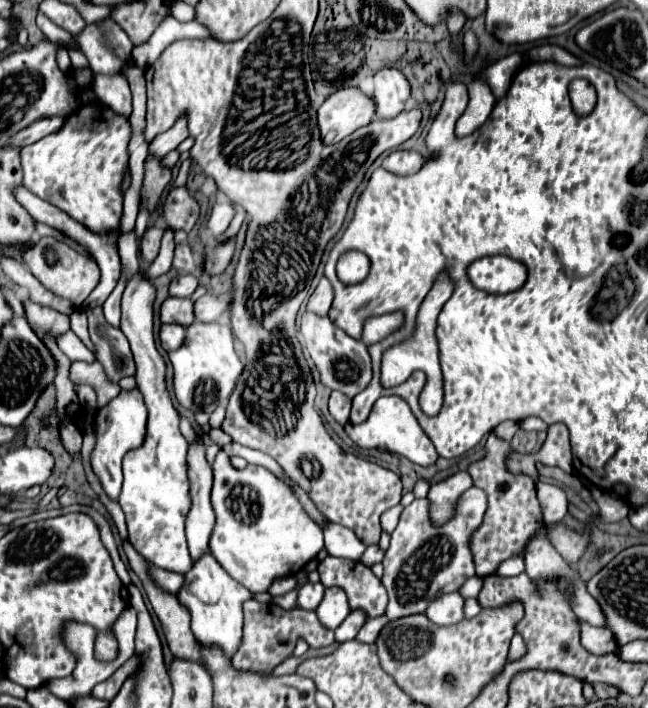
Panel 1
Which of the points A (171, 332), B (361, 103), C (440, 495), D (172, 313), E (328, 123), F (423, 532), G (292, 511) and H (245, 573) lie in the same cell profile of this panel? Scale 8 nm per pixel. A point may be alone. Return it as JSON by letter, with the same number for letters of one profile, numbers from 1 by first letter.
{"A":1,"B":2,"C":3,"D":4,"E":2,"F":5,"G":6,"H":6}

